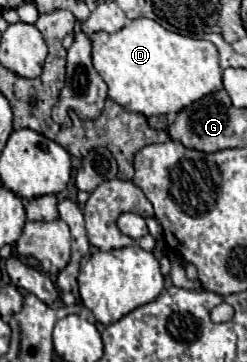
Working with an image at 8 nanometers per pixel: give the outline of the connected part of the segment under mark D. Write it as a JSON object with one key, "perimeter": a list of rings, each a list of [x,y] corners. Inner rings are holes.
{"perimeter":[[[136,18],[120,32],[94,32],[90,38],[94,68],[108,86],[108,98],[128,112],[144,116],[178,114],[198,98],[222,88],[222,68],[212,42],[170,32],[150,18]]]}

